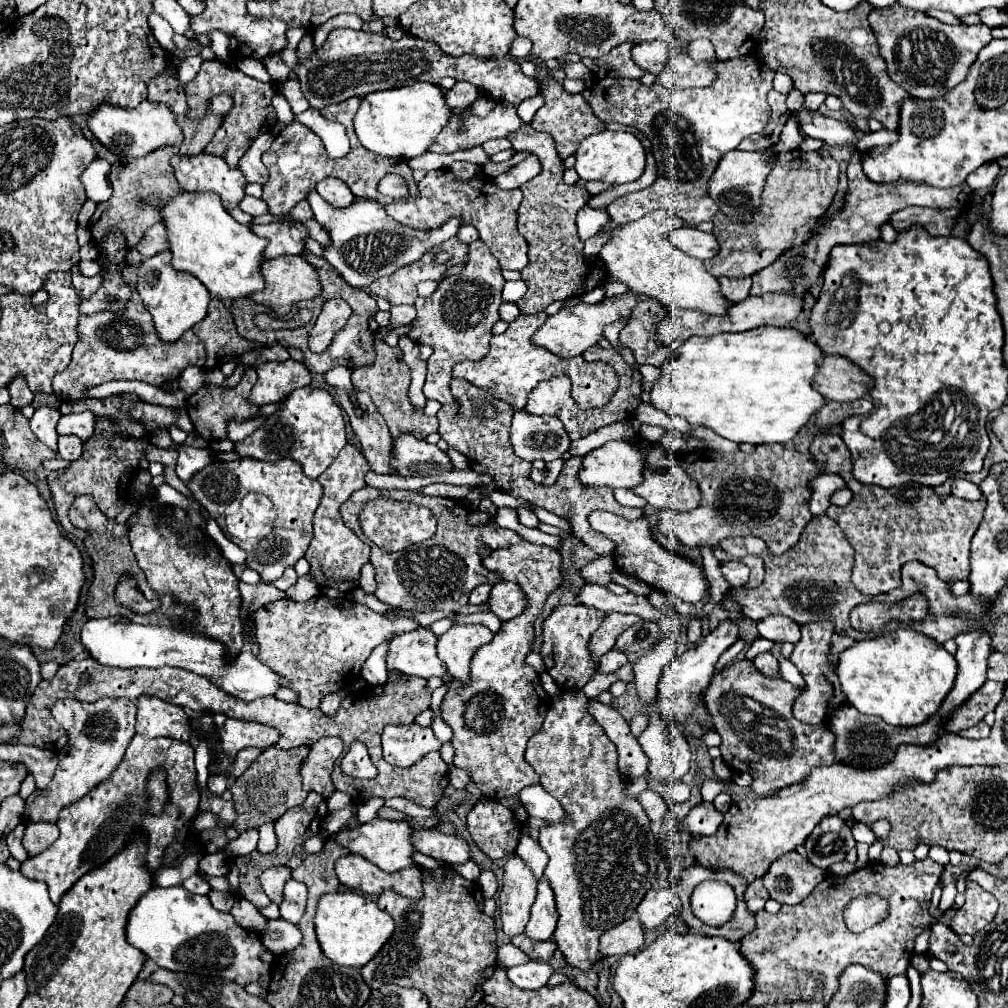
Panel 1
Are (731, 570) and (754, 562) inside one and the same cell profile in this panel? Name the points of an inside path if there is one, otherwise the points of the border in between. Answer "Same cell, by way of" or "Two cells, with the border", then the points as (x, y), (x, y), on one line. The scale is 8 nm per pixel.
Two cells, with the border (739, 560), (743, 564), (746, 564), (750, 570), (749, 580), (748, 582), (746, 582), (746, 584), (744, 584), (744, 587), (741, 589)

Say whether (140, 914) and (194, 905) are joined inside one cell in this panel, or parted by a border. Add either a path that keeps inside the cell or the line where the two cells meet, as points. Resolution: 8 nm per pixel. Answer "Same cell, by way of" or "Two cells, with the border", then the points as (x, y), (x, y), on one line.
Same cell, by way of (179, 914)

